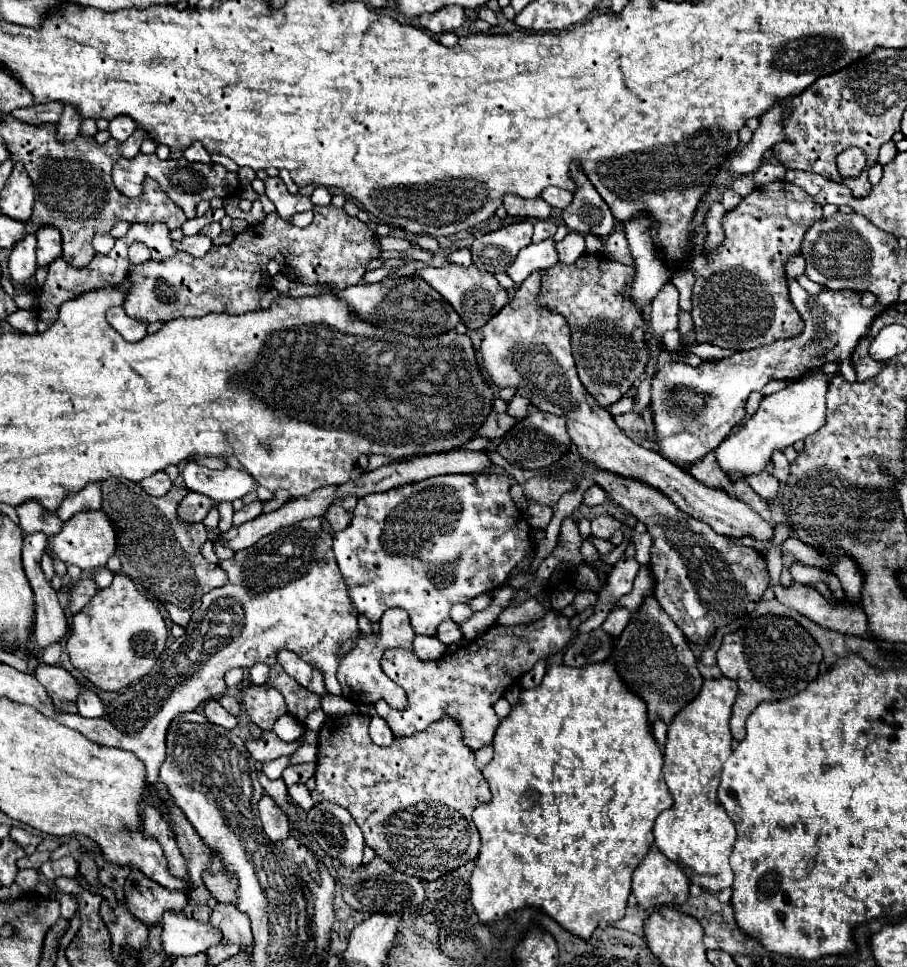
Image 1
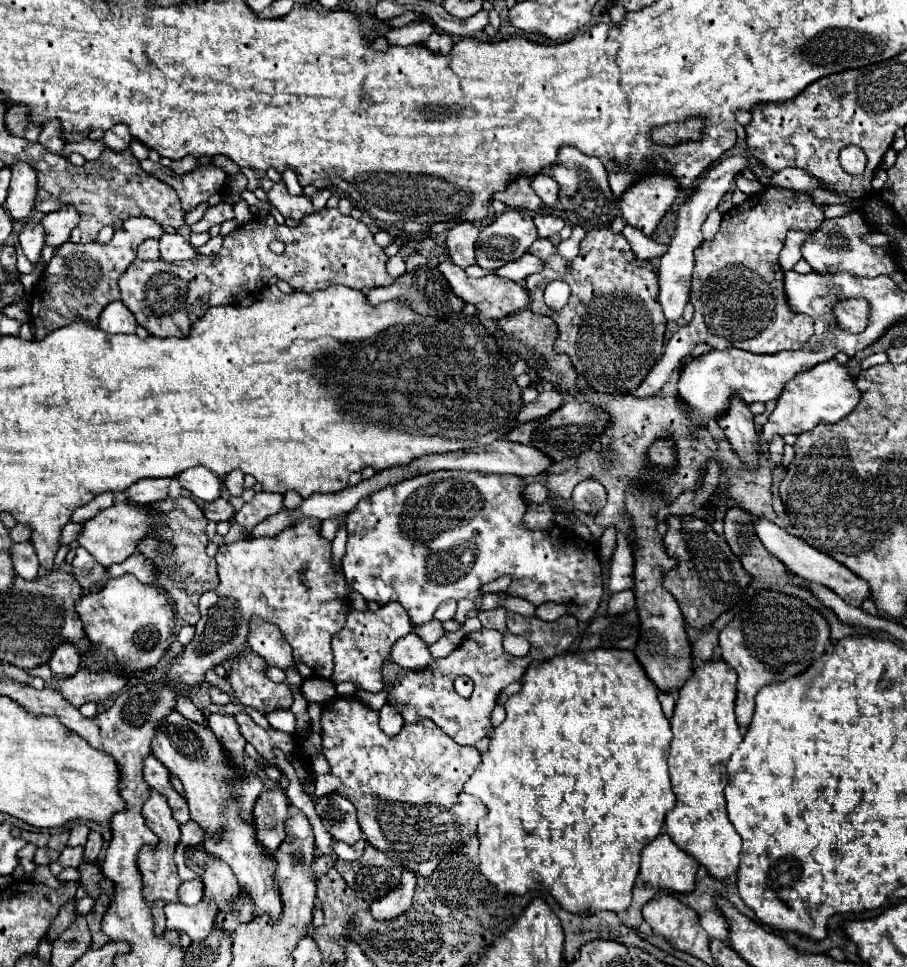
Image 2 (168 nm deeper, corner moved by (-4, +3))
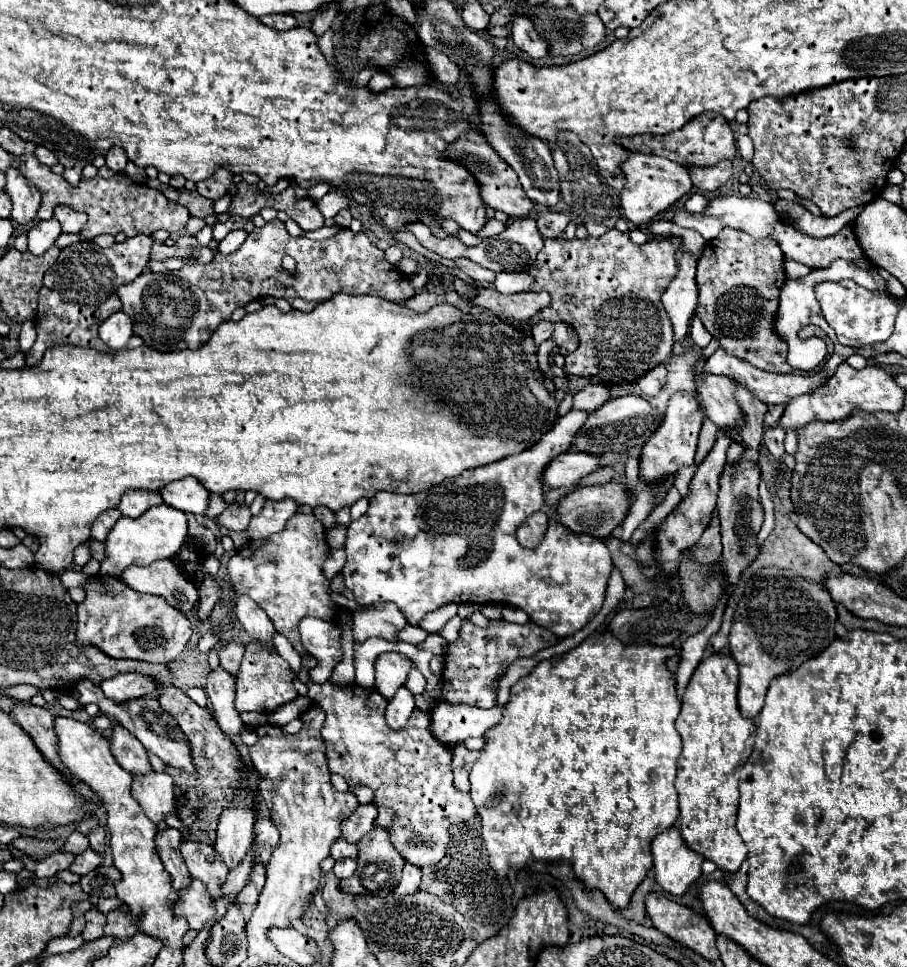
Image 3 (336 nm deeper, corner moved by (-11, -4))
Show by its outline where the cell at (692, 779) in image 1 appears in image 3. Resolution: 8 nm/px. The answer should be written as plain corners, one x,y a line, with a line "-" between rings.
705,657
695,669
685,689
681,701
681,713
675,723
677,733
681,735
683,741
683,751
679,755
677,779
675,779
675,789
679,793
679,811
681,811
681,821
679,821
681,837
689,849
713,861
721,871
729,871
729,873
735,873
747,857
747,845
743,843
735,827
737,799
739,799
737,781
739,781
739,769
749,759
755,743
755,721
745,719
737,707
737,683
739,683
739,669
733,657

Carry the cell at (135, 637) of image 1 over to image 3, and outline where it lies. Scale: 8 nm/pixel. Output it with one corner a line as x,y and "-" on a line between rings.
91,577
83,587
87,597
77,609
77,641
83,645
95,645
113,659
139,659
149,663
171,663
185,649
191,637
189,619
171,607
163,597
137,593
121,579

